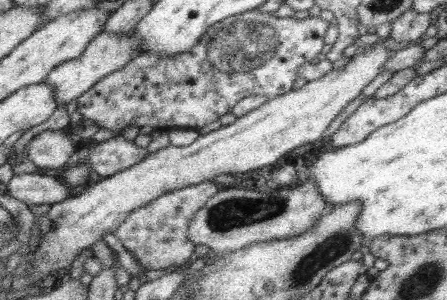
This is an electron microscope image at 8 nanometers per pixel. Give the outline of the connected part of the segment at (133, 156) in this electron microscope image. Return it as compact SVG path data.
M118 135L102 143L93 142L87 162L92 171L108 177L142 162L146 155L146 148L136 147L132 141Z

